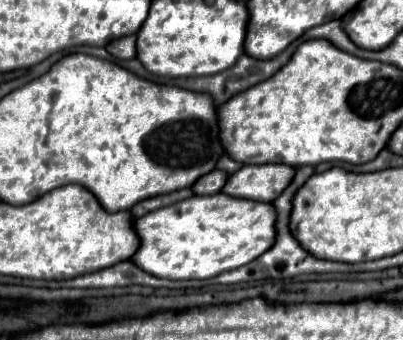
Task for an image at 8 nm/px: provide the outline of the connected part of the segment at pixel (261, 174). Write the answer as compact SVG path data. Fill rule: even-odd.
M283 163L243 165L237 173L229 177L223 193L243 199L263 199L271 203L285 191L293 175L295 167L287 167Z

